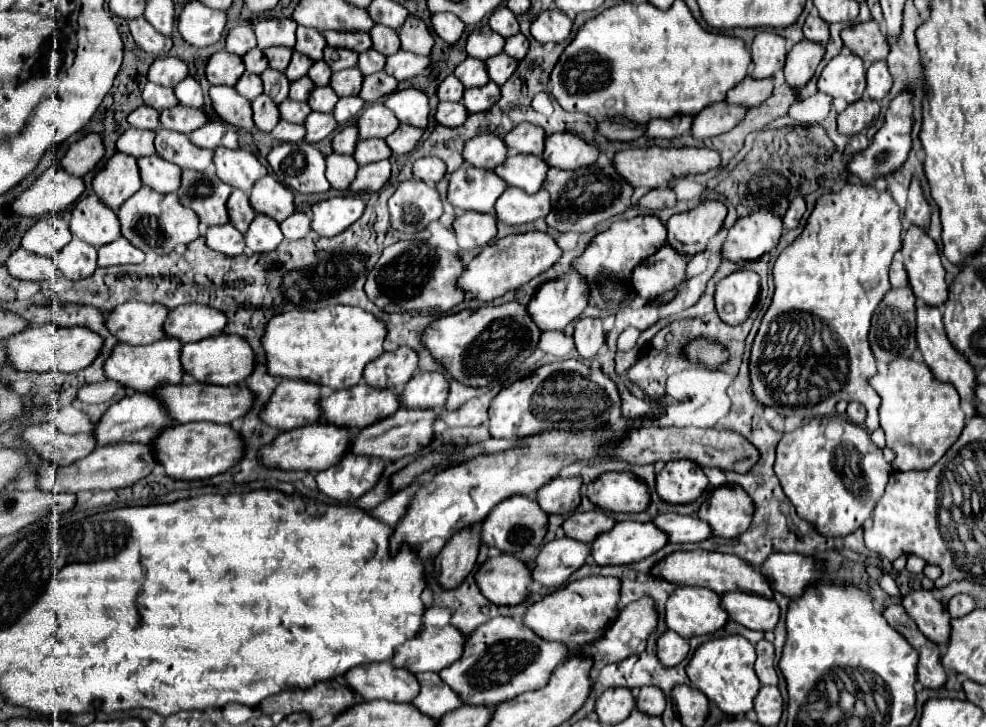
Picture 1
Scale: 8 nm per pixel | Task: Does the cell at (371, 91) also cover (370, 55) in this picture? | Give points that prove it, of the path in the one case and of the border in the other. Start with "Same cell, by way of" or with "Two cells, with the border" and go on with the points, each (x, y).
Two cells, with the border (364, 76), (372, 76), (374, 73), (379, 73), (380, 71), (384, 70)

